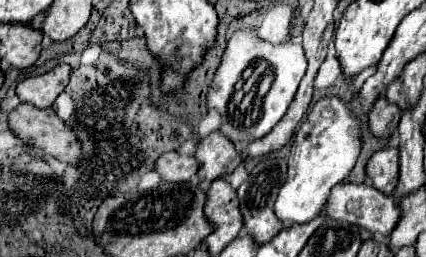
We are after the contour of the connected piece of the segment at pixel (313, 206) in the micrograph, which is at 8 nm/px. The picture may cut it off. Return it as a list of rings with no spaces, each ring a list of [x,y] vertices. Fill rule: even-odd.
[[[337,96],[319,98],[309,110],[293,136],[289,152],[289,176],[281,186],[275,202],[275,214],[289,224],[305,224],[313,220],[327,202],[331,188],[351,172],[361,152],[361,120],[355,112]]]

